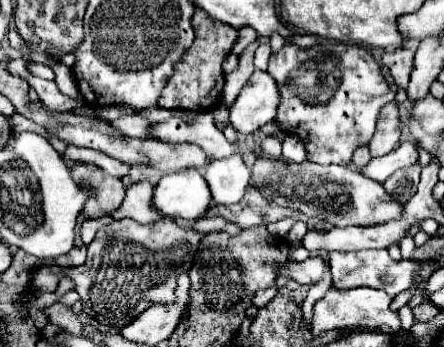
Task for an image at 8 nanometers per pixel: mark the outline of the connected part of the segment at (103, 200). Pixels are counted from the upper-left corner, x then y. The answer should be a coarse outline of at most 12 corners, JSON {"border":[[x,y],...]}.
{"border":[[79,162],[73,180],[87,190],[83,216],[111,216],[125,186],[95,164]]}

